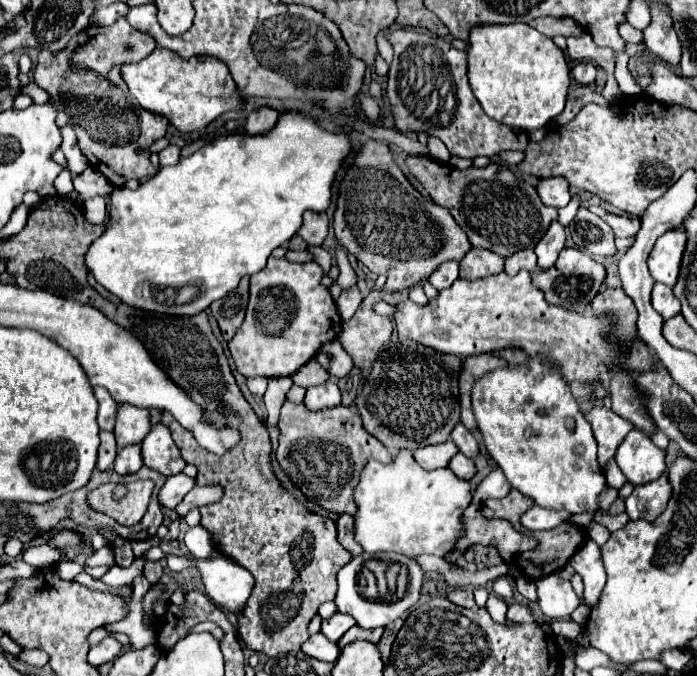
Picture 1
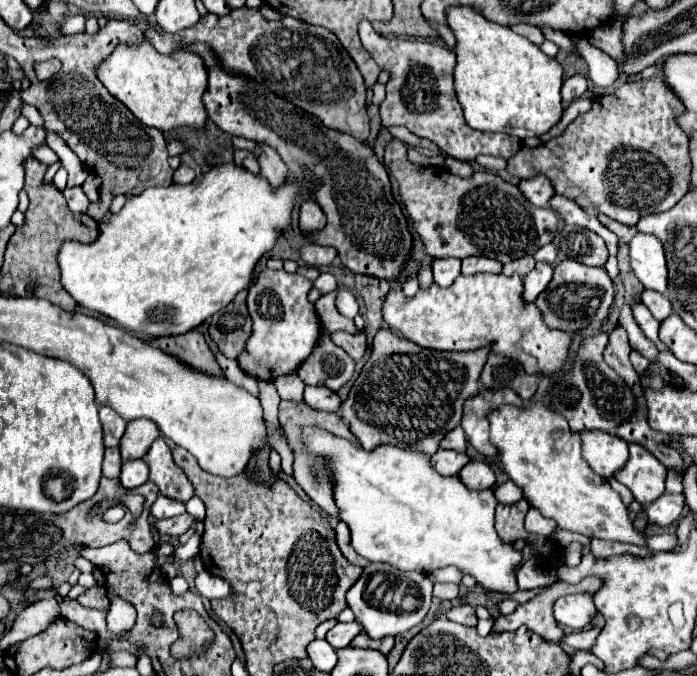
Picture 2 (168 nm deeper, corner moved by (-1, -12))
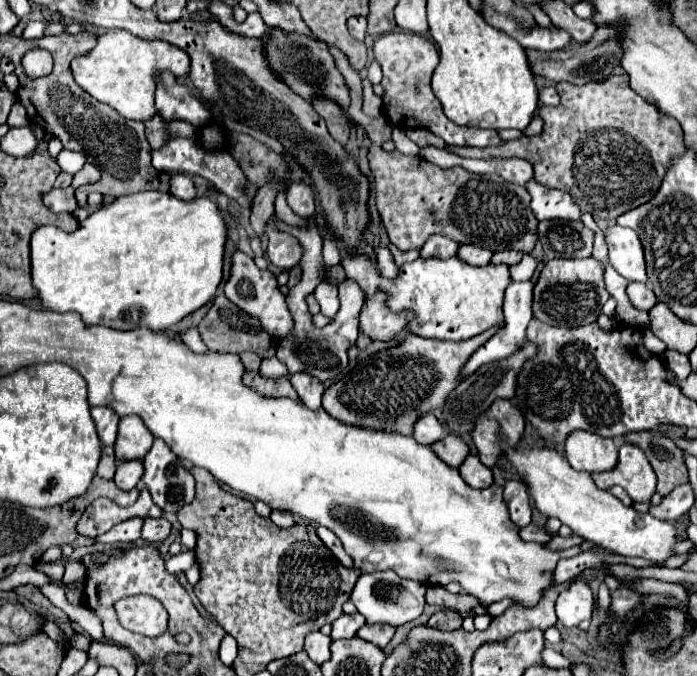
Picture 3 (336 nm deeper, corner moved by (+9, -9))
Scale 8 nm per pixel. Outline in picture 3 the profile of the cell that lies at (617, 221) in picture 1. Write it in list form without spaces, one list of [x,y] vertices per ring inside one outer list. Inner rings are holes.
[[[534,179],[528,181],[526,189],[532,195],[530,207],[538,221],[542,221],[542,219],[580,219],[582,211],[568,193],[548,189],[548,187],[536,183]]]

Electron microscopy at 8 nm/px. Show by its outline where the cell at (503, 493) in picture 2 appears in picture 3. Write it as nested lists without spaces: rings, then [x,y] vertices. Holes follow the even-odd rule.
[[[508,481],[504,487],[504,501],[510,511],[510,519],[518,527],[526,527],[532,521],[532,505],[528,497],[528,489],[524,483]]]

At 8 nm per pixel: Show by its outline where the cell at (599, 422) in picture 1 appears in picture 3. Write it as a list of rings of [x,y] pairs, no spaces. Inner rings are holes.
[[[574,431],[566,439],[566,459],[576,471],[610,471],[618,463],[618,447],[612,439]]]

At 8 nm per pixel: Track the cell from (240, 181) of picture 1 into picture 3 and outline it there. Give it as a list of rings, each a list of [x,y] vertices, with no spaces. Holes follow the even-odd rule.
[[[160,191],[124,195],[94,211],[74,233],[64,233],[58,227],[38,227],[32,233],[32,285],[38,291],[42,309],[76,311],[86,325],[106,325],[122,331],[138,327],[164,331],[214,297],[222,281],[224,241],[226,227],[216,203],[210,199],[184,205],[184,201]]]

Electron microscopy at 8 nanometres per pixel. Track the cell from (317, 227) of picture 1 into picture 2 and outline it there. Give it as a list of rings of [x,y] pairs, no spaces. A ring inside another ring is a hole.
[[[306,200],[302,202],[300,206],[300,230],[306,232],[306,234],[312,234],[312,232],[318,232],[326,226],[326,216],[322,212],[322,208],[314,202],[314,200]]]

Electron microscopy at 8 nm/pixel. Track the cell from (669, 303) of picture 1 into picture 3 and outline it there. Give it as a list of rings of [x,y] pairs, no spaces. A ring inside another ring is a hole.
[[[630,283],[628,297],[630,297],[632,305],[636,309],[642,309],[642,311],[650,311],[656,305],[656,297],[646,283]]]

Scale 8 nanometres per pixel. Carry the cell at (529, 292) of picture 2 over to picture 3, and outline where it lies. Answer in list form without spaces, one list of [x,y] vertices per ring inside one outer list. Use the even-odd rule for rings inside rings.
[[[512,281],[506,289],[506,297],[504,297],[504,327],[500,329],[500,333],[496,333],[488,343],[484,343],[468,361],[466,365],[462,367],[460,375],[462,377],[468,377],[472,375],[478,367],[482,365],[488,365],[488,363],[494,363],[494,361],[500,361],[500,359],[506,359],[510,355],[514,355],[524,343],[526,343],[526,327],[532,319],[532,283],[530,281]]]

